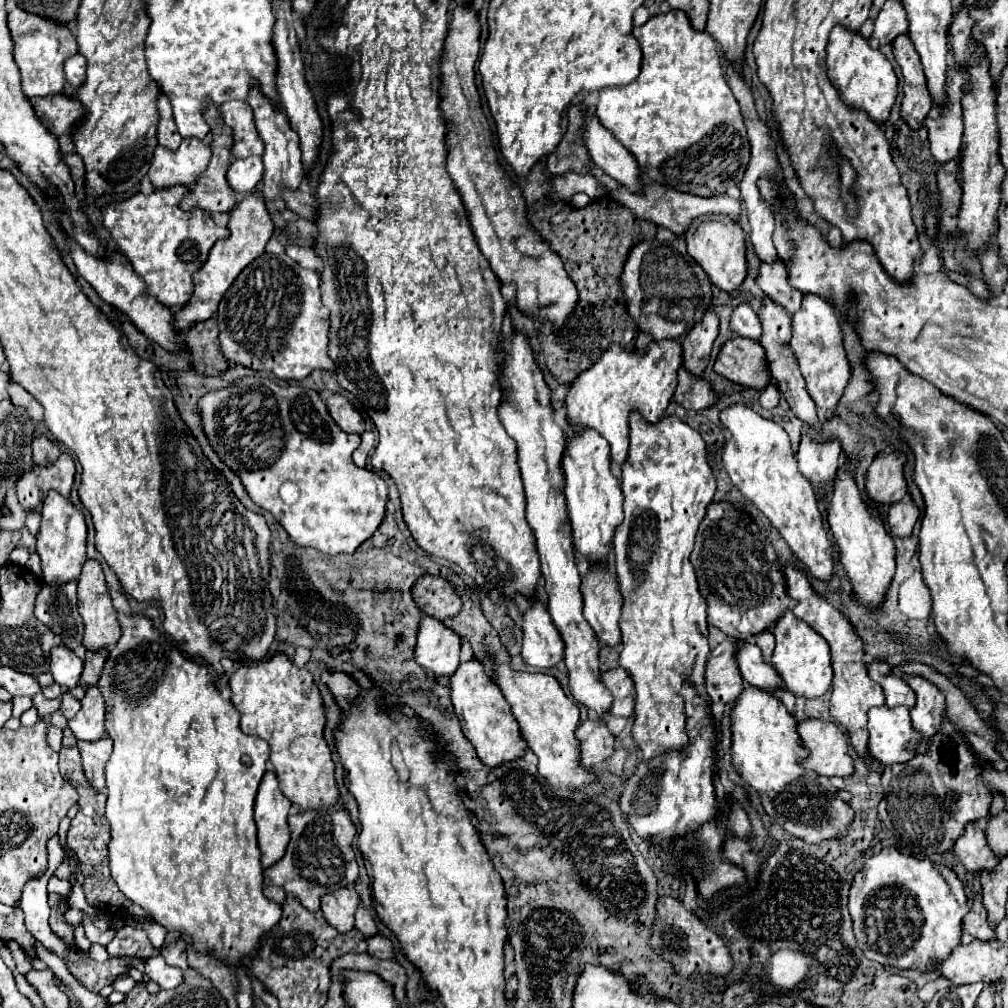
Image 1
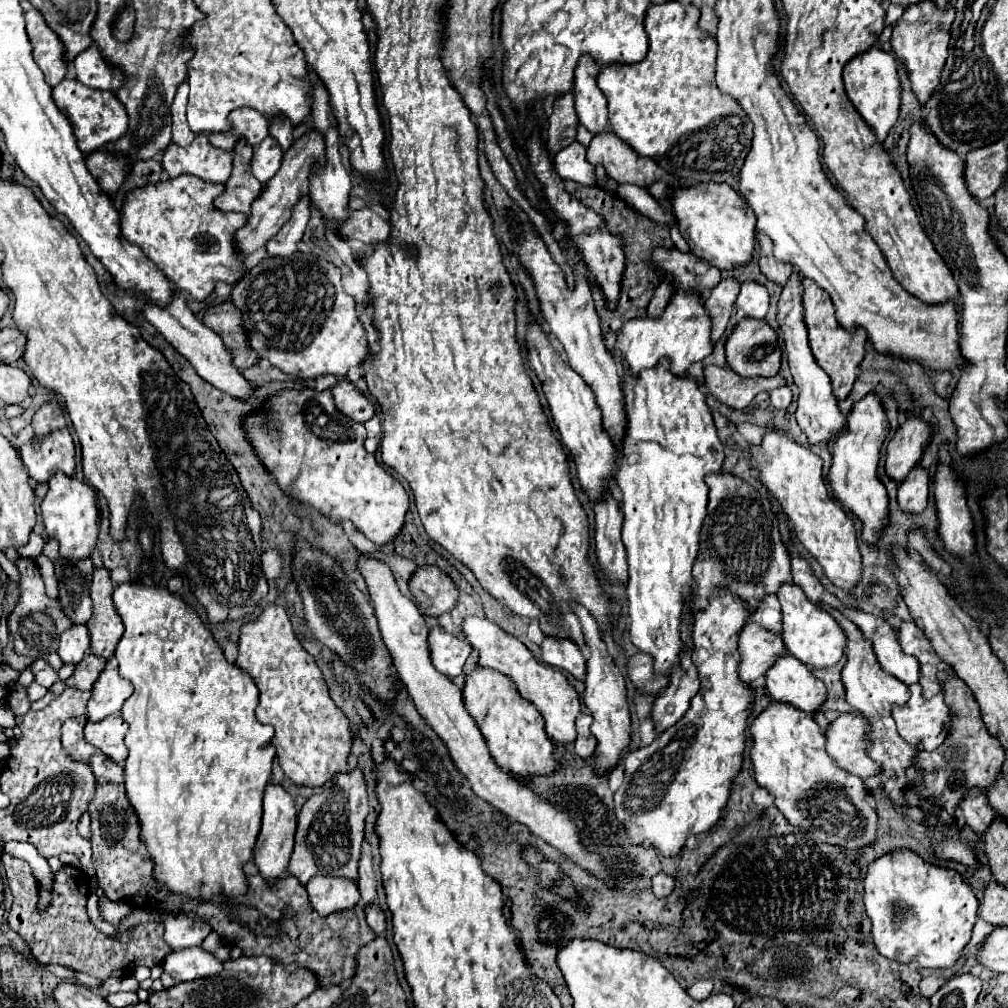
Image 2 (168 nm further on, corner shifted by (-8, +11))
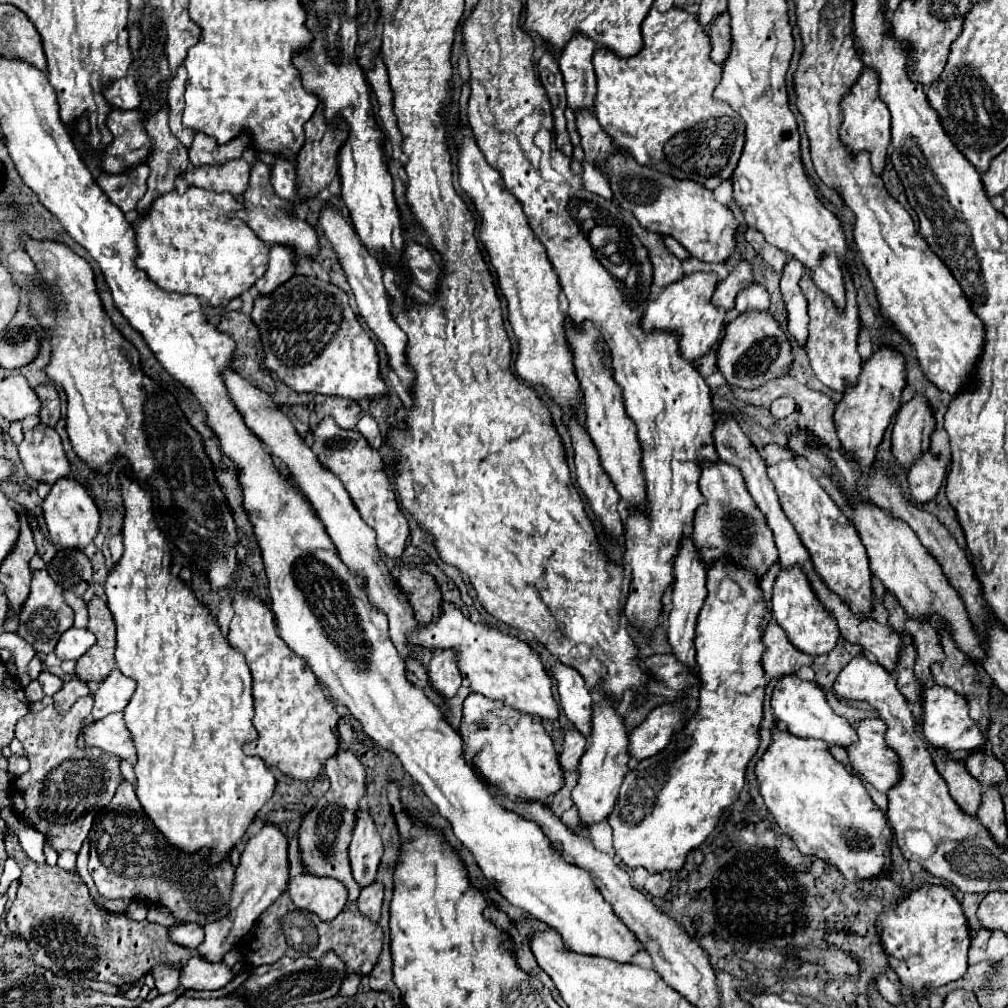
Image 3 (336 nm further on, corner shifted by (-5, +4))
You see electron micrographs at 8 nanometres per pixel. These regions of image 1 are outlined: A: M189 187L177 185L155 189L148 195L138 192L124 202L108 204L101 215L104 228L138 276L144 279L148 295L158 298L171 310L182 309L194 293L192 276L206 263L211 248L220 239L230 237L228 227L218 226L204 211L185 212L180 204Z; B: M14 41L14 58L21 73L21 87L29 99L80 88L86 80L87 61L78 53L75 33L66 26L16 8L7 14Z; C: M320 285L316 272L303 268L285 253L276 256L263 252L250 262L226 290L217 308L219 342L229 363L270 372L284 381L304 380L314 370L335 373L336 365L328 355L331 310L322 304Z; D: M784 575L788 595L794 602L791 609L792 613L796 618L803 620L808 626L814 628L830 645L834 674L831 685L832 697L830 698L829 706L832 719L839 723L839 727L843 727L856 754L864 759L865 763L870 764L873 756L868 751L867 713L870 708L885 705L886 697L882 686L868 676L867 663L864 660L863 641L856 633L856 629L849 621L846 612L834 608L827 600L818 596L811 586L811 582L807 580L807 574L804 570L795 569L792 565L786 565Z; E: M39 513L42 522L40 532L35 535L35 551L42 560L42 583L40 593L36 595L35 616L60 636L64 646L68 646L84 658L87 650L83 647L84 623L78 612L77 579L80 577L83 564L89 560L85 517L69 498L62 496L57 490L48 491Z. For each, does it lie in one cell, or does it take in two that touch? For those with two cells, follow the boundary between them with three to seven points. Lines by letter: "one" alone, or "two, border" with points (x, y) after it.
A: one
B: two, border (77, 53), (72, 55), (63, 64), (63, 74), (67, 87)
C: one
D: one
E: two, border (76, 580), (69, 579), (64, 583), (55, 585), (42, 582)

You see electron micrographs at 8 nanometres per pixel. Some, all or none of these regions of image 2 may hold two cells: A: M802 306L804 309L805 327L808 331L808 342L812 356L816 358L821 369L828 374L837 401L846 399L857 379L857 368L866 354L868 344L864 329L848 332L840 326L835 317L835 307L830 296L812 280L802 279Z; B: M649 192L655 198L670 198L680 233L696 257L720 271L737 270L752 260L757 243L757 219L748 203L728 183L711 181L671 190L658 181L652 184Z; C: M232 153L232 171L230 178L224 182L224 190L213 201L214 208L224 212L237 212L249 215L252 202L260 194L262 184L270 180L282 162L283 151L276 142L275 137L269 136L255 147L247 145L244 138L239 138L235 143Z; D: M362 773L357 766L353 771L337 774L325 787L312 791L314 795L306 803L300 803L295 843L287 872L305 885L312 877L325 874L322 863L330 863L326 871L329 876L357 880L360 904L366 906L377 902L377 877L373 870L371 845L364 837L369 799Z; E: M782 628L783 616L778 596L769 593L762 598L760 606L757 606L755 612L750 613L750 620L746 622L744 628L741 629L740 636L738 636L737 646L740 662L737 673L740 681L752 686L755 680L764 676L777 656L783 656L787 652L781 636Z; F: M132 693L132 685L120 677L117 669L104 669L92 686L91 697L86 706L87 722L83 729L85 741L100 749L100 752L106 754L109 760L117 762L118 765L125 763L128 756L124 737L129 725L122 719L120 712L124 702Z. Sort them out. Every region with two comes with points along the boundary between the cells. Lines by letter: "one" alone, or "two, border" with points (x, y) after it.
A: one
B: one
C: two, border (253, 147), (249, 170), (262, 183)
D: two, border (365, 840), (360, 846), (357, 879)
E: two, border (750, 619), (763, 628), (780, 634)
F: two, border (119, 713), (116, 712), (98, 721), (87, 720)

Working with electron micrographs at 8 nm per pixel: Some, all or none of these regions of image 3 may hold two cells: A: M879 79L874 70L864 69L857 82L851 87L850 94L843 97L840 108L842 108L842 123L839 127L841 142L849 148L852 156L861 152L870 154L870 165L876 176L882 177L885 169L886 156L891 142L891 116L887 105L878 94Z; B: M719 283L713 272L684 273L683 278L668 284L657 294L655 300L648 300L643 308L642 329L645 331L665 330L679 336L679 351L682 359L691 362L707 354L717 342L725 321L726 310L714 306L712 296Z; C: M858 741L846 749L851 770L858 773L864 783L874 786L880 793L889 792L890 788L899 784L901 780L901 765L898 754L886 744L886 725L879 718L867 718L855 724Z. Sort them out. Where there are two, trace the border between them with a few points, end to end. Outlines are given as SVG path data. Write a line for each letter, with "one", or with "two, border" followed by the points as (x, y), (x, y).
A: one
B: one
C: one

